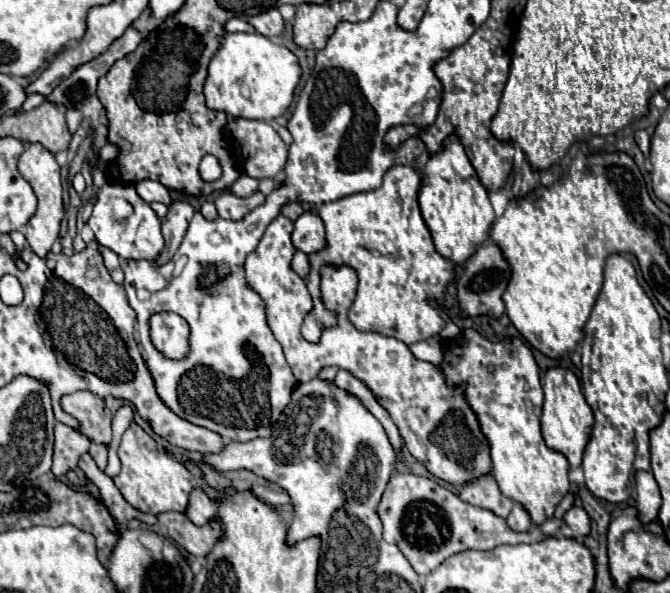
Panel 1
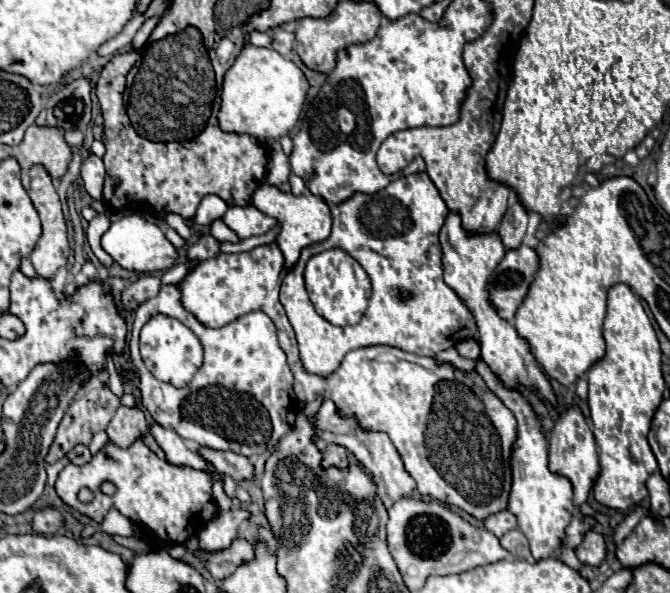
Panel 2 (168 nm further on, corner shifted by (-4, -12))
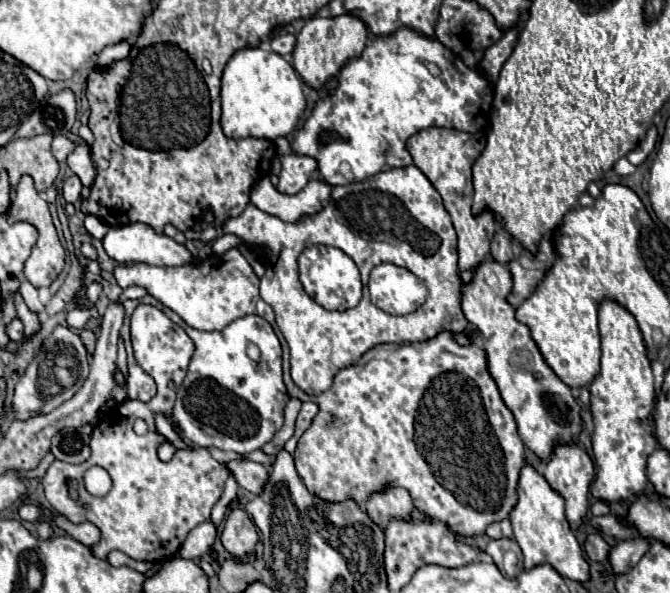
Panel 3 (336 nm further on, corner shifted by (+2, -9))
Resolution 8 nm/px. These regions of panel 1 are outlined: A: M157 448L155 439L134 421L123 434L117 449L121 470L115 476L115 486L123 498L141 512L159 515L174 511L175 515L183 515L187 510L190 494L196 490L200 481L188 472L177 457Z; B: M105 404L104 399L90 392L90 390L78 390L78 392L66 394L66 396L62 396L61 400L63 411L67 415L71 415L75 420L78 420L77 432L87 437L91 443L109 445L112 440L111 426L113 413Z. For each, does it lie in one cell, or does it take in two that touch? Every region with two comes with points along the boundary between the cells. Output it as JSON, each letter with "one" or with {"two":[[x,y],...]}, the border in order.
{"A":"one","B":"one"}

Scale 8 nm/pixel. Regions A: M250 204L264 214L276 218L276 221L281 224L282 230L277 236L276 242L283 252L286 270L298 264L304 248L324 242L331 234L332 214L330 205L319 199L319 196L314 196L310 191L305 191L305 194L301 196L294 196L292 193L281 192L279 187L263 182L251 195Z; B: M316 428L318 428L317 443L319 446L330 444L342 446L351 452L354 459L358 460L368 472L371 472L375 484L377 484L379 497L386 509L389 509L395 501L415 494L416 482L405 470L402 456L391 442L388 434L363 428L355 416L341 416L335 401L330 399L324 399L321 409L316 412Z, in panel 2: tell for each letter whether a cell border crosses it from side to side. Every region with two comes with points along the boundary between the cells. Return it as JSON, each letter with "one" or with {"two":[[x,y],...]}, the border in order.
{"A":"one","B":"one"}

